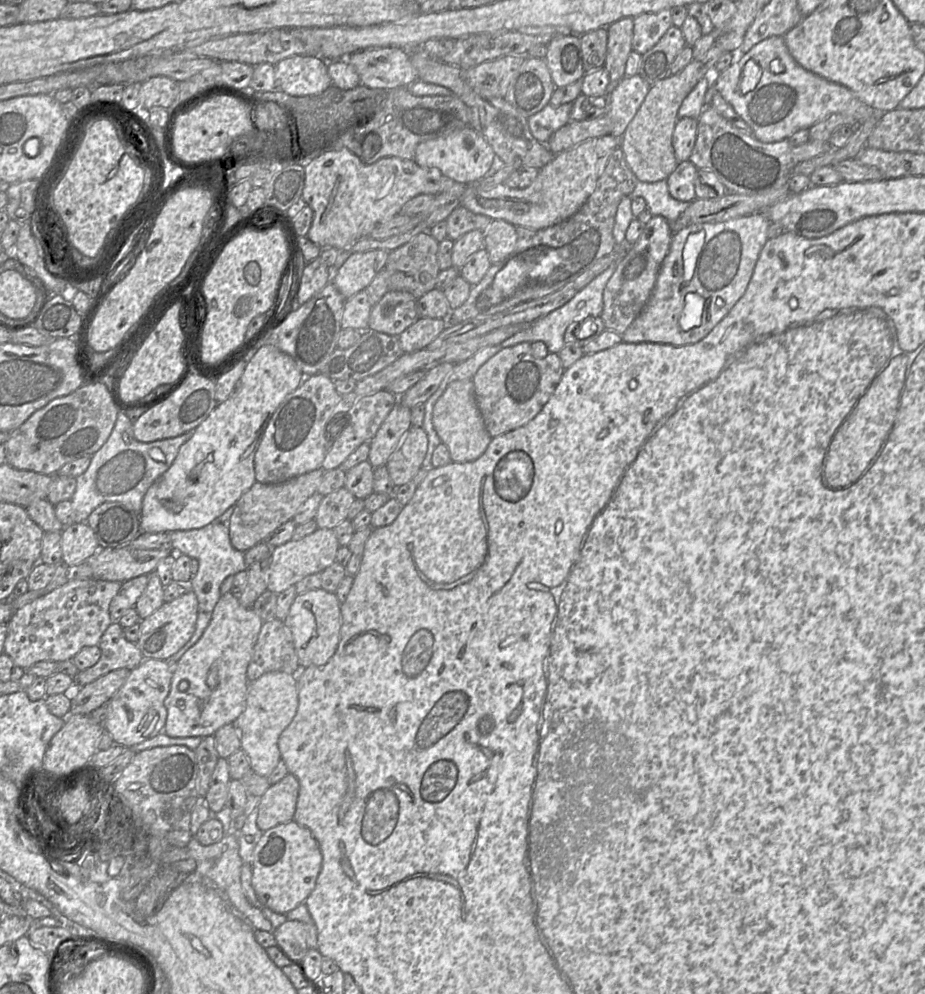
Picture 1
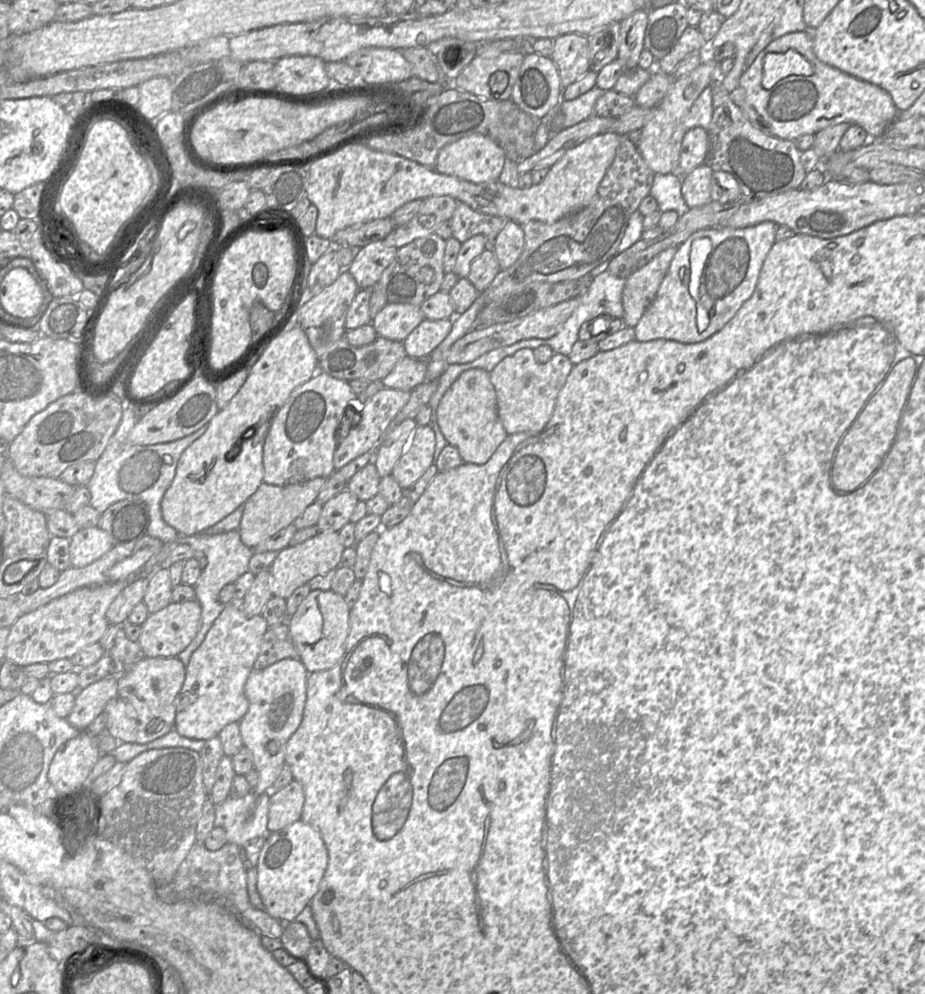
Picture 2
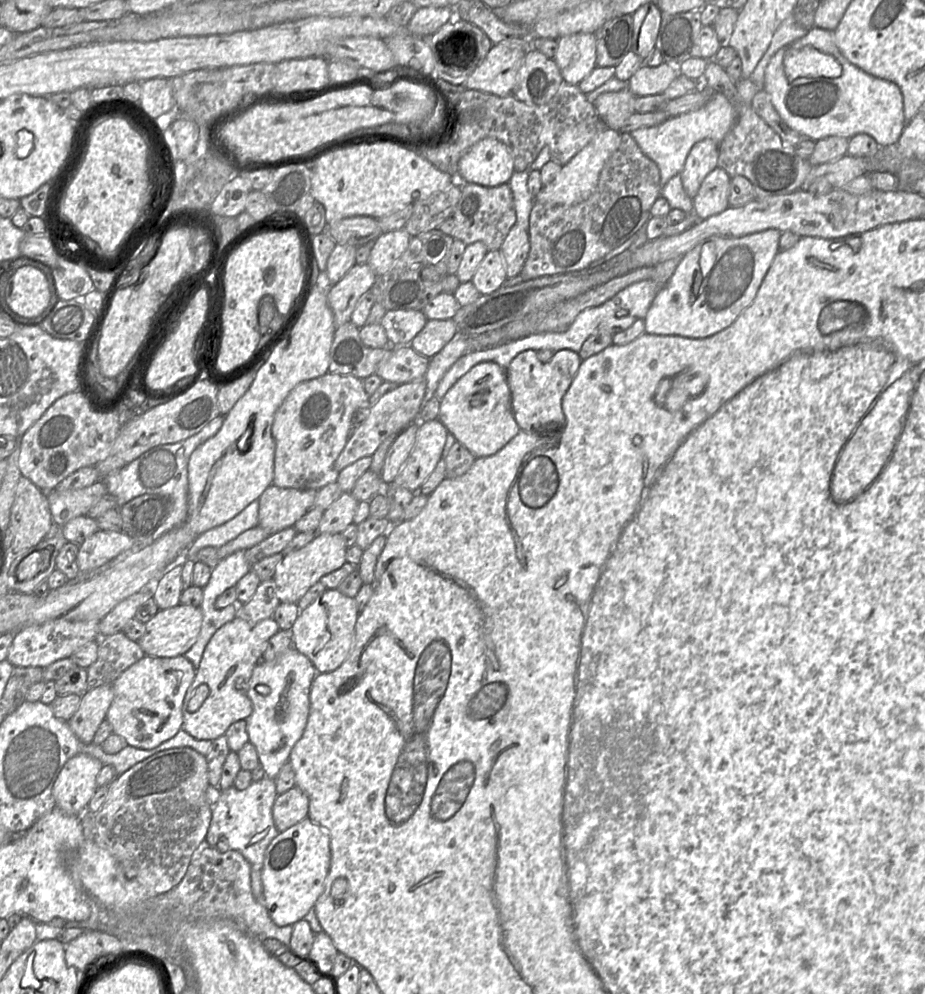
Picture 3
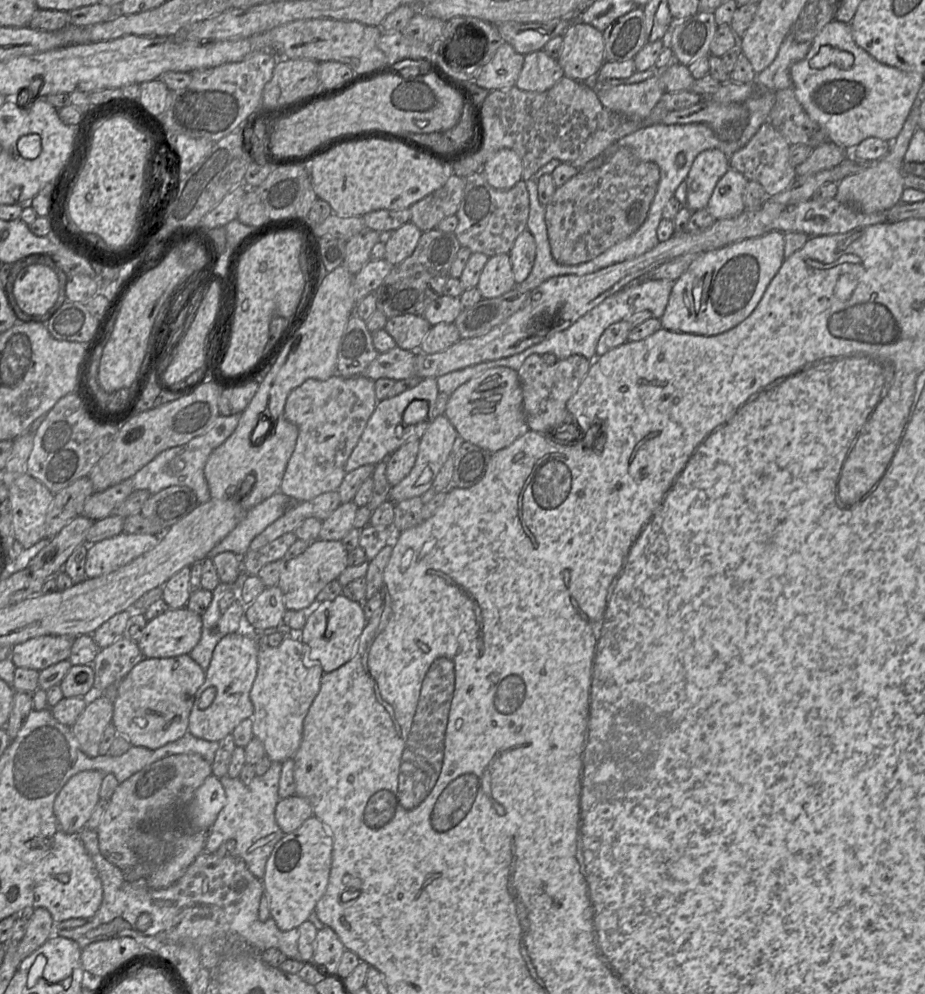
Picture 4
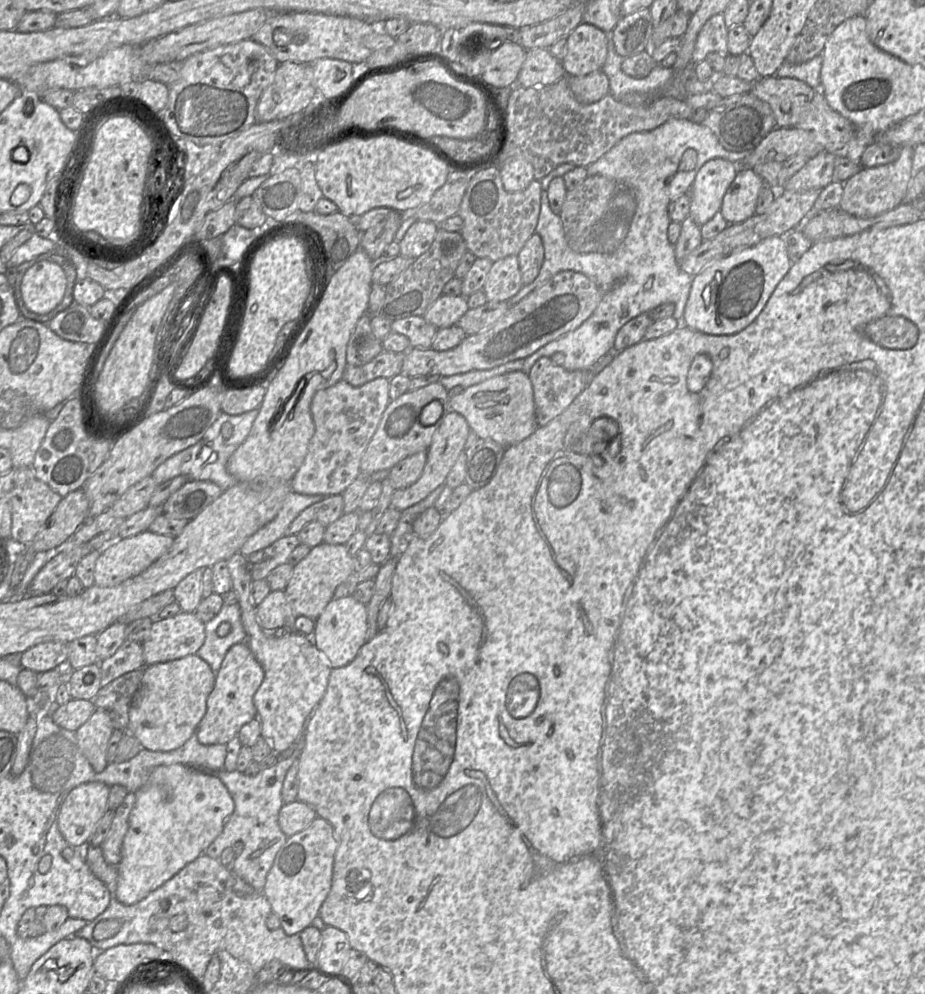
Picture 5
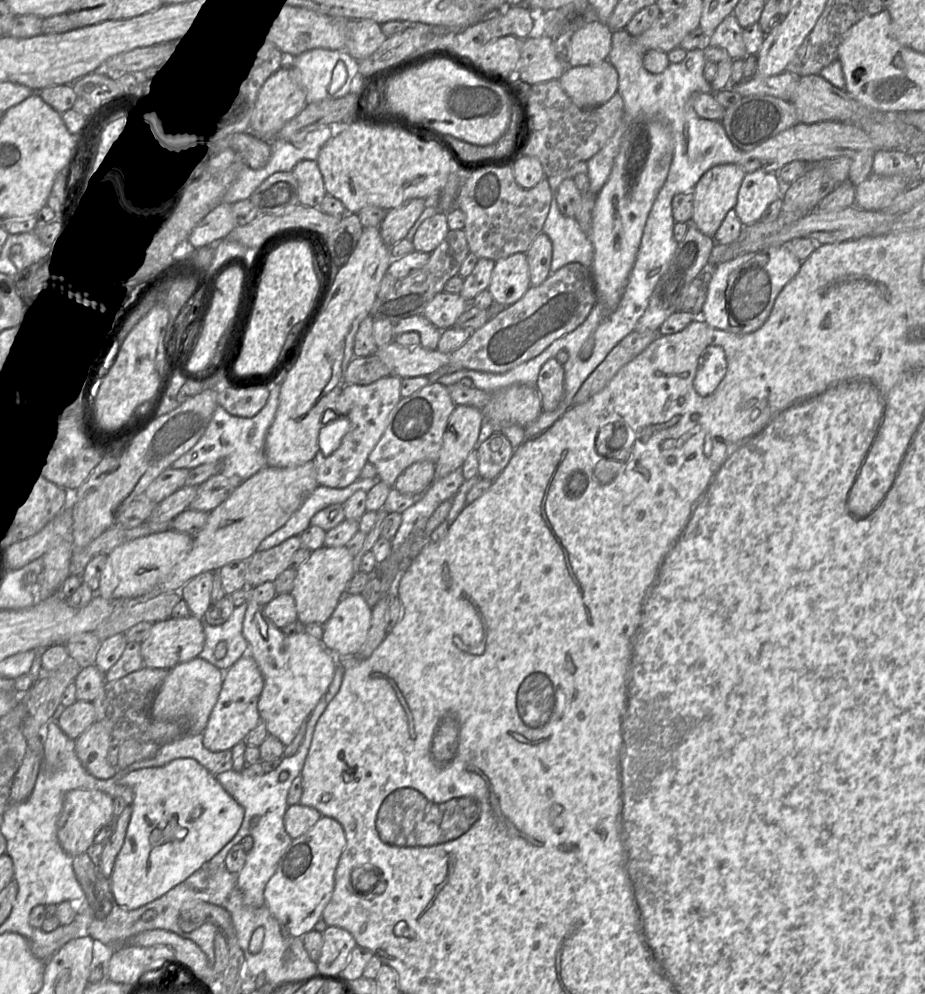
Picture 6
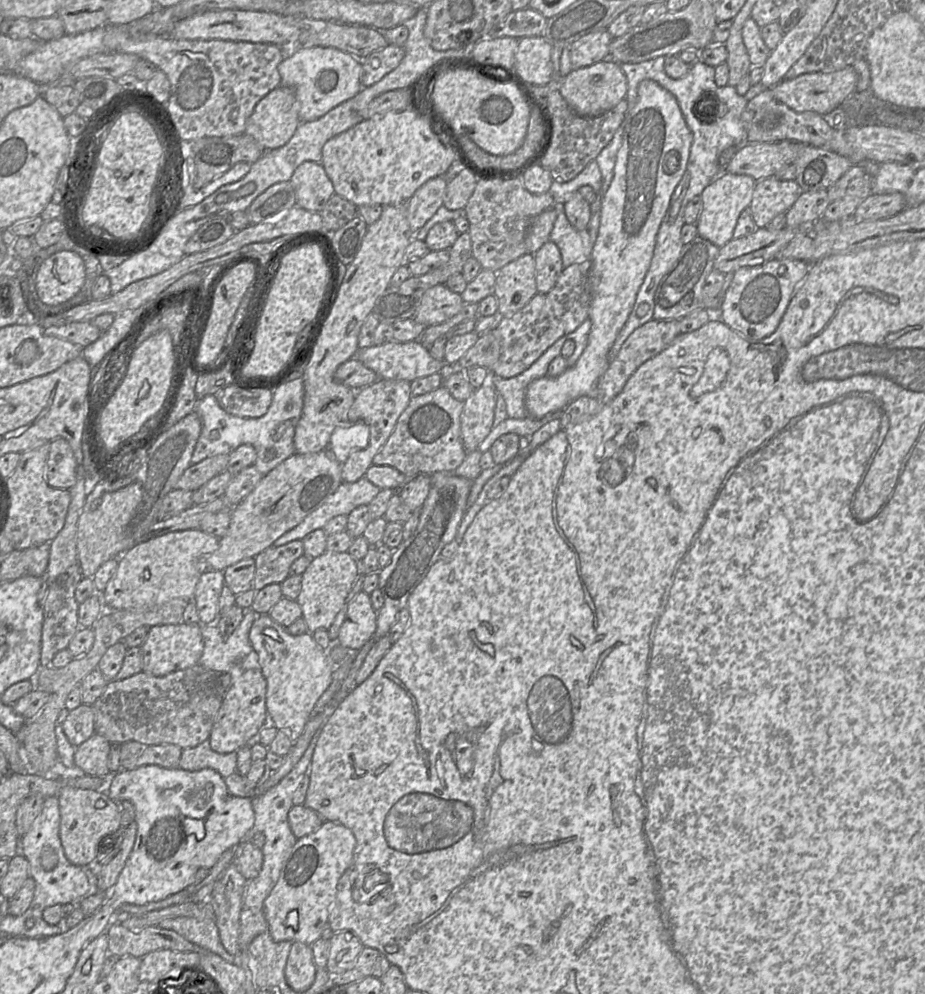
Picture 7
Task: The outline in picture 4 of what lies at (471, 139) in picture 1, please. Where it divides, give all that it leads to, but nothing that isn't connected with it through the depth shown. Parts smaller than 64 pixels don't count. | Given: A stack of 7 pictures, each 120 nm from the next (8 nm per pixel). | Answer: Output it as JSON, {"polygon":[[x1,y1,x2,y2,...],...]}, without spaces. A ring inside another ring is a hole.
{"polygon":[[501,149,484,163,481,171,493,188,508,190,522,180,523,164,513,150]]}

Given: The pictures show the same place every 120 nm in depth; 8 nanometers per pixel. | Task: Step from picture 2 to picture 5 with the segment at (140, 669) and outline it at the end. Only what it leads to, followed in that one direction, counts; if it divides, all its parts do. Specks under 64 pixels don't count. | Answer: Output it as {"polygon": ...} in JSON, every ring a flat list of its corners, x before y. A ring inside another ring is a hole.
{"polygon":[[196,654,146,665,141,685,129,709,127,732,138,740,142,748,150,751,168,752,181,747,196,732,205,715,215,678,216,674,208,663]]}

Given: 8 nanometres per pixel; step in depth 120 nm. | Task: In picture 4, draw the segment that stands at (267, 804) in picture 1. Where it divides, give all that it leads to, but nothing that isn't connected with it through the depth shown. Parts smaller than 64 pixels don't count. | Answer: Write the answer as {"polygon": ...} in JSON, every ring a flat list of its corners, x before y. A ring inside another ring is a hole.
{"polygon":[[296,794,279,799,275,807,275,821,284,834,299,828,313,815,311,804]]}

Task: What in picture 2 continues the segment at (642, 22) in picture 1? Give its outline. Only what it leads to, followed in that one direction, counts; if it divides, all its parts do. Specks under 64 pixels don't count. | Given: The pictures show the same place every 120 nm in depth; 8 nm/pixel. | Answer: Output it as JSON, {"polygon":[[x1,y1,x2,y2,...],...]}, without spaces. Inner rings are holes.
{"polygon":[[675,2,660,8,648,9,648,24,645,32,644,48,650,51,657,60,673,50,685,29,689,27,686,17,687,8,688,6,685,3]]}

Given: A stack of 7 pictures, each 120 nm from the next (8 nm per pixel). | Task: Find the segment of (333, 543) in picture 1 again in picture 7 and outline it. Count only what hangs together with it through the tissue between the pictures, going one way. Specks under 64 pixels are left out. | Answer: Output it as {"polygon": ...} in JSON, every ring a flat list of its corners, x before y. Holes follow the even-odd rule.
{"polygon":[[325,551,313,558,304,571,301,590,297,598,302,609,302,618,313,633,318,629,329,630,338,613,348,606,347,597,358,580,360,561,356,561,347,551,343,553]]}

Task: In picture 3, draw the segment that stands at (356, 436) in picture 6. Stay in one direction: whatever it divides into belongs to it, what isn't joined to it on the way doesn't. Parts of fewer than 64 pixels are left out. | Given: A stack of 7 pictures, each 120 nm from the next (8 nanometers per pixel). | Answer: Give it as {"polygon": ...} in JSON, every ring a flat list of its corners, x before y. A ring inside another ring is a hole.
{"polygon":[[331,372,296,385,274,415,272,425,272,436,275,441,273,485,279,488,318,491,328,484,337,482,339,472,335,470,334,463,353,433,354,413,360,409,370,408,369,397,361,379]]}

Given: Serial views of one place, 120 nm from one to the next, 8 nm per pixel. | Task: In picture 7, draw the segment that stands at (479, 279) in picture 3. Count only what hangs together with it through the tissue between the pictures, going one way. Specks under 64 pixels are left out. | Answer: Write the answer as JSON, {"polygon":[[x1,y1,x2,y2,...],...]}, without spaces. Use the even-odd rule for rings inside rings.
{"polygon":[[527,252,497,271,493,295,495,295,498,301,498,313,500,317,512,316,538,293,535,281,535,260,533,255,534,254]]}

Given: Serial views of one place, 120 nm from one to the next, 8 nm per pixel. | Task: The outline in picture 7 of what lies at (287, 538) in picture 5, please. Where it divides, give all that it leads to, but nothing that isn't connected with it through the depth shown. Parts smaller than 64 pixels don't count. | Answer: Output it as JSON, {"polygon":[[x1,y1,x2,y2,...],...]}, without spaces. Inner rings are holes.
{"polygon":[[294,540,279,547,270,546,259,553,254,557,256,570,252,589,258,591,270,584,281,584,290,575,290,567,292,563,303,555,303,553,304,549,302,540]]}

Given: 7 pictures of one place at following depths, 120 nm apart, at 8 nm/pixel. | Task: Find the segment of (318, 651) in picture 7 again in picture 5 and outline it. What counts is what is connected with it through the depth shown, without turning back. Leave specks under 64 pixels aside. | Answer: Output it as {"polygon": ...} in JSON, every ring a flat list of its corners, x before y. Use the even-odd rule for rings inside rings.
{"polygon":[[238,552,227,560,227,564,232,590,236,592,241,608,246,643,264,670,263,682,253,697,261,723,261,736,270,741,274,753,281,754,301,740,305,721,325,695,330,673,335,668,331,667,328,657,316,647,311,636,297,633,278,639,273,636,276,630,263,630,256,617,257,605,252,602,253,579,247,569,247,558]]}

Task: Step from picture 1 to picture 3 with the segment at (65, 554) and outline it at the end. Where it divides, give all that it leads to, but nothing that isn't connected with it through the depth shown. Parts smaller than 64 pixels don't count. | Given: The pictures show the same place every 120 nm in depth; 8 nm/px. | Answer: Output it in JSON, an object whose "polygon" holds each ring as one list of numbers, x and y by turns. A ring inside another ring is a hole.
{"polygon":[[97,531,80,546,77,564,80,572,93,571,135,544,133,538,124,532]]}

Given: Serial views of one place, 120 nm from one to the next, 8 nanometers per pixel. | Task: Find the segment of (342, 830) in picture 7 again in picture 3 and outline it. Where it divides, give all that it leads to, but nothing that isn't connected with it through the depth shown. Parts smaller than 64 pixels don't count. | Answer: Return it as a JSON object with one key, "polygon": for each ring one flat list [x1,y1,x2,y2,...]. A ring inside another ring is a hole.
{"polygon":[[308,817,273,838,264,853,261,881,262,903,276,925,293,925,314,907,324,890,330,862,330,836]]}

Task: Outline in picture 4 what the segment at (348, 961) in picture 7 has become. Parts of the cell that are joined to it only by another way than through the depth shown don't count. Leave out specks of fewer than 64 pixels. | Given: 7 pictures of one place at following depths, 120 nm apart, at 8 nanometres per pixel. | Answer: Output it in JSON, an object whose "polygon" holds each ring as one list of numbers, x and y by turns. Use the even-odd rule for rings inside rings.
{"polygon":[[324,926,316,935,312,960,323,970,336,972,345,947,337,934]]}

